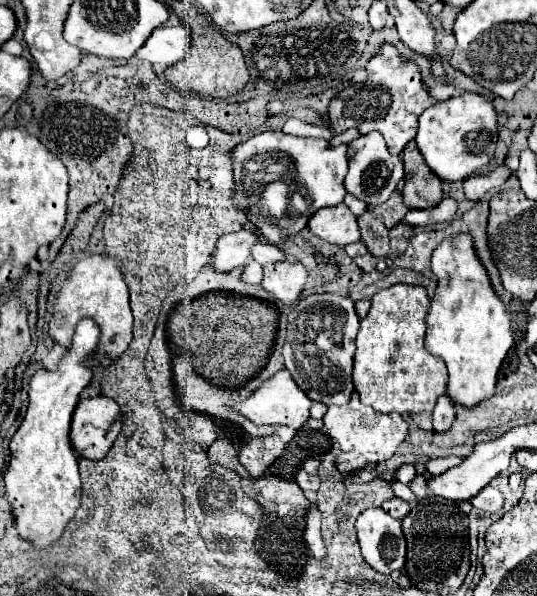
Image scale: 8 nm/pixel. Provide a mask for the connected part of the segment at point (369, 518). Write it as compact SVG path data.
M370 508L358 516L356 534L362 558L370 568L384 576L404 568L406 542L400 520L382 508Z

